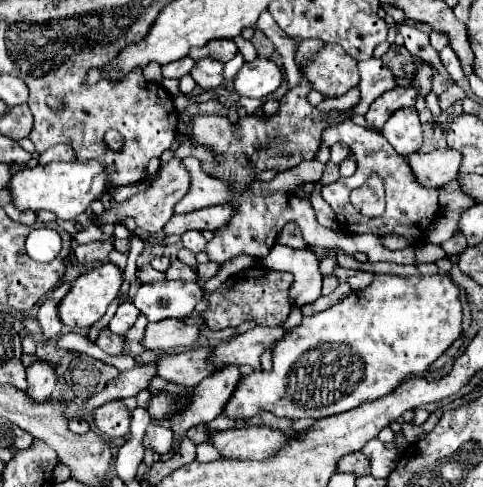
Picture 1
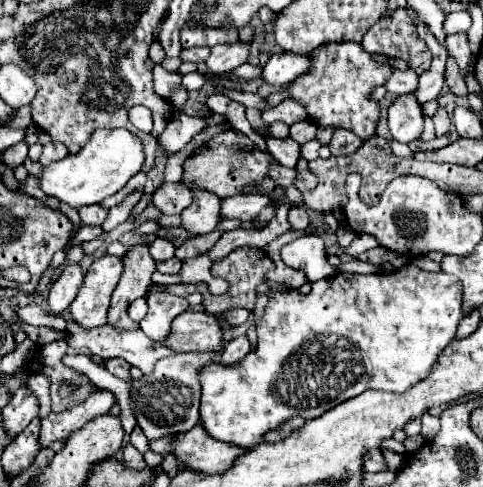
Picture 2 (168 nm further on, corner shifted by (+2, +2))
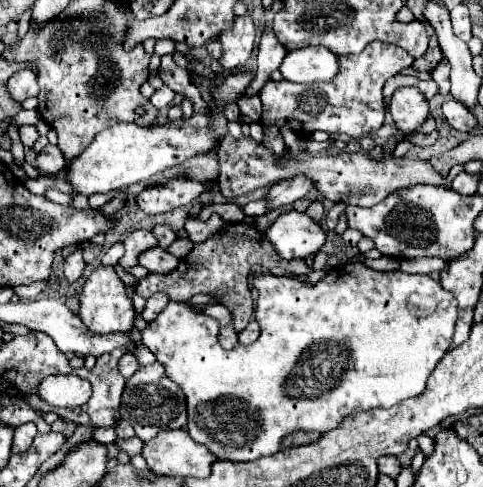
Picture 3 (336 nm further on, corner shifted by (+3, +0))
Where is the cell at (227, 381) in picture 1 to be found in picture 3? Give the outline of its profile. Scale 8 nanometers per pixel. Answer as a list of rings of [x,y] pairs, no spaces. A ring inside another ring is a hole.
[[[251,321],[237,337],[239,337],[239,343],[241,343],[241,345],[251,345],[251,343],[255,343],[257,337],[259,337],[259,325],[257,325],[257,321]]]

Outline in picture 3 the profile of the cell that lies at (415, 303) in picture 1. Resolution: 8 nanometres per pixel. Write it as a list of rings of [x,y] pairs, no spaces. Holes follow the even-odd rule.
[[[351,263],[349,271],[345,265],[337,265],[333,267],[333,271],[329,271],[325,275],[325,279],[321,279],[315,285],[303,285],[301,281],[287,277],[287,275],[271,275],[271,273],[263,273],[259,277],[254,278],[253,287],[258,290],[259,297],[256,302],[256,321],[261,326],[259,338],[255,343],[251,343],[249,347],[235,347],[231,351],[225,351],[217,345],[217,321],[211,317],[205,317],[197,311],[193,311],[191,305],[187,303],[175,303],[169,301],[167,307],[147,325],[147,329],[141,335],[141,341],[147,349],[151,349],[157,357],[159,363],[165,365],[167,375],[185,391],[187,395],[187,413],[189,413],[189,423],[187,423],[187,431],[193,437],[193,441],[205,445],[209,451],[213,451],[219,459],[229,459],[229,461],[255,461],[259,457],[267,457],[273,455],[281,449],[281,439],[285,435],[291,435],[293,431],[305,429],[305,431],[319,431],[325,433],[333,427],[337,427],[337,423],[341,423],[341,419],[345,415],[353,415],[357,411],[363,409],[371,409],[371,407],[391,407],[403,399],[409,397],[417,397],[423,389],[425,383],[429,379],[429,375],[433,373],[435,365],[443,359],[443,355],[447,353],[447,349],[451,347],[451,339],[453,339],[453,327],[457,321],[457,299],[445,291],[441,287],[439,281],[433,281],[429,275],[409,275],[403,271],[373,271],[361,263]],[[297,381],[297,397],[289,397],[289,383]]]

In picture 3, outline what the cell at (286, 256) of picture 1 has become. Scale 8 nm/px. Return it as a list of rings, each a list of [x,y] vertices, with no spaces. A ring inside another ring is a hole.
[[[289,211],[279,215],[277,221],[267,229],[267,239],[283,259],[291,261],[307,259],[319,253],[325,243],[325,233],[305,213]]]

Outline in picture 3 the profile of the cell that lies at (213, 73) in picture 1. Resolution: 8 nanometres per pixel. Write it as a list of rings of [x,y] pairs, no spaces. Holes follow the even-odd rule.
[[[237,17],[237,23],[231,31],[219,35],[219,43],[223,47],[223,55],[217,59],[223,69],[235,69],[245,65],[251,57],[255,41],[255,25],[251,17]]]

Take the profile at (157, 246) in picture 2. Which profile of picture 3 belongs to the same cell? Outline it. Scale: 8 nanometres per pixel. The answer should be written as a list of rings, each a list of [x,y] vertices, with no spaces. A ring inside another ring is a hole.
[[[157,225],[157,227],[153,229],[153,235],[155,235],[155,239],[159,241],[159,247],[161,247],[161,249],[167,249],[167,247],[177,239],[177,235],[175,235],[169,227],[165,227],[165,225]]]

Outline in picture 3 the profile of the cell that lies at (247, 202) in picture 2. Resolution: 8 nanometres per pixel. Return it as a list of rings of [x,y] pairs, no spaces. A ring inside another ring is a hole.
[[[301,175],[295,177],[295,179],[289,179],[285,183],[275,183],[269,193],[265,195],[265,201],[267,201],[267,209],[273,211],[277,207],[283,207],[283,205],[291,205],[293,201],[297,199],[303,199],[309,189],[313,185],[309,183],[309,179],[303,179]]]

